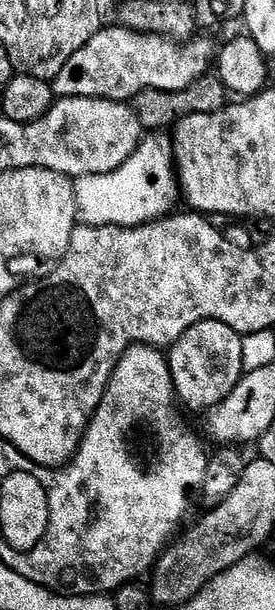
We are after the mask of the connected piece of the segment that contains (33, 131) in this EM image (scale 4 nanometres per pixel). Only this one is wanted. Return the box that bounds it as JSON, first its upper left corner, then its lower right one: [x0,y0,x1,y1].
[25,97,142,178]

